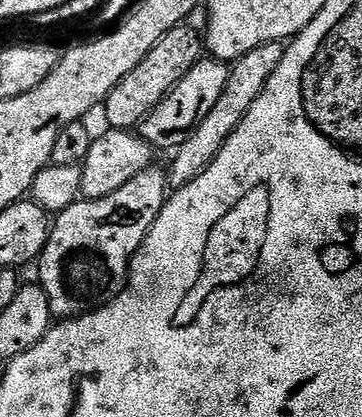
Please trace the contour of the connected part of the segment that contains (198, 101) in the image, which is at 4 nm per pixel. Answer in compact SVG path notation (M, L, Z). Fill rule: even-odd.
M210 57L200 58L199 63L193 65L193 69L189 69L189 73L177 81L173 90L139 122L139 138L145 140L152 149L159 150L160 147L170 152L180 147L195 132L197 125L201 125L201 121L213 113L213 105L217 105L221 93L225 93L225 85L229 85L230 73L230 66L224 62Z

